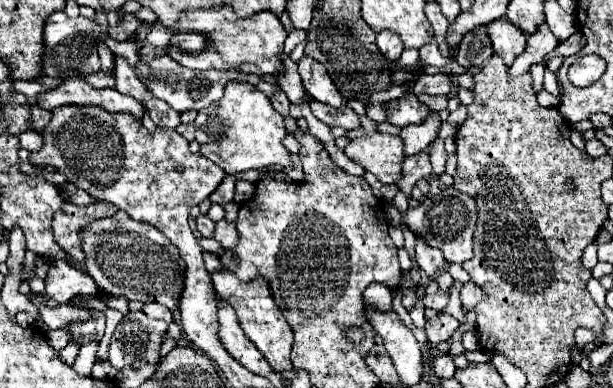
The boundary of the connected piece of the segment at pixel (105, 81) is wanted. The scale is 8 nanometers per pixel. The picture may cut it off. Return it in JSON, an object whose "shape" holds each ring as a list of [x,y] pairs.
{"shape":[[[95,72],[95,74],[81,74],[81,78],[95,86],[95,88],[113,88],[115,86],[115,78],[113,76],[105,76],[103,72]]]}

